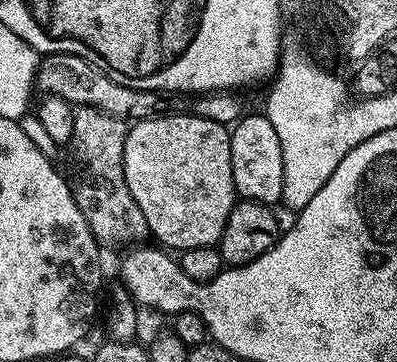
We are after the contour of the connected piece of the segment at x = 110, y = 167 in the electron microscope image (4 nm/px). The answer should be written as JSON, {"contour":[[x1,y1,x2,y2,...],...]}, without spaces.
{"contour":[[82,106,74,111,72,140,68,153,74,157,74,178,70,191,74,193,76,208,84,216,99,247,130,246,148,238,144,212,136,204,124,176,124,144,127,123,97,110,95,106]]}

